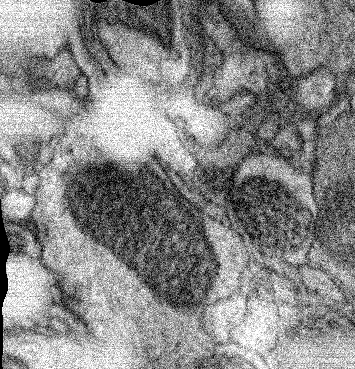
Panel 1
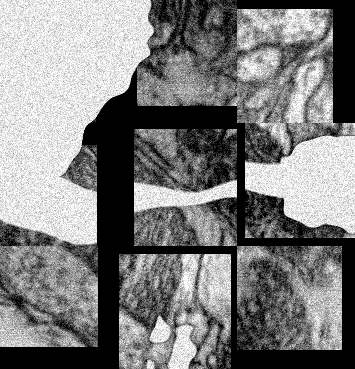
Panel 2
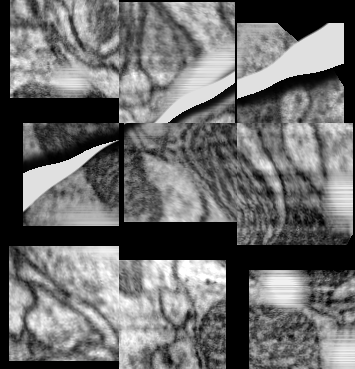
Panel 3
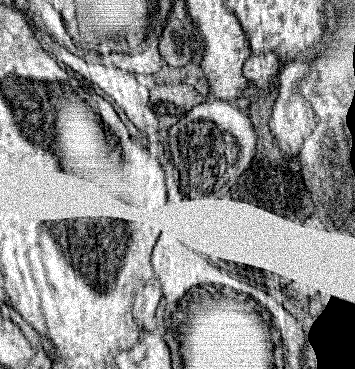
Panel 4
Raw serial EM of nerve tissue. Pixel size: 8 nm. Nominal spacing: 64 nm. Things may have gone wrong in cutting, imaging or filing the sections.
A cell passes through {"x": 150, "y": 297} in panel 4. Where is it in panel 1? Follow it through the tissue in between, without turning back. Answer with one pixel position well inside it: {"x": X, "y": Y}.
{"x": 219, "y": 318}

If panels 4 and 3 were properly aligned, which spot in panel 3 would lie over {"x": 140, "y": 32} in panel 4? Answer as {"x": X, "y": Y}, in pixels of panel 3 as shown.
{"x": 122, "y": 49}

